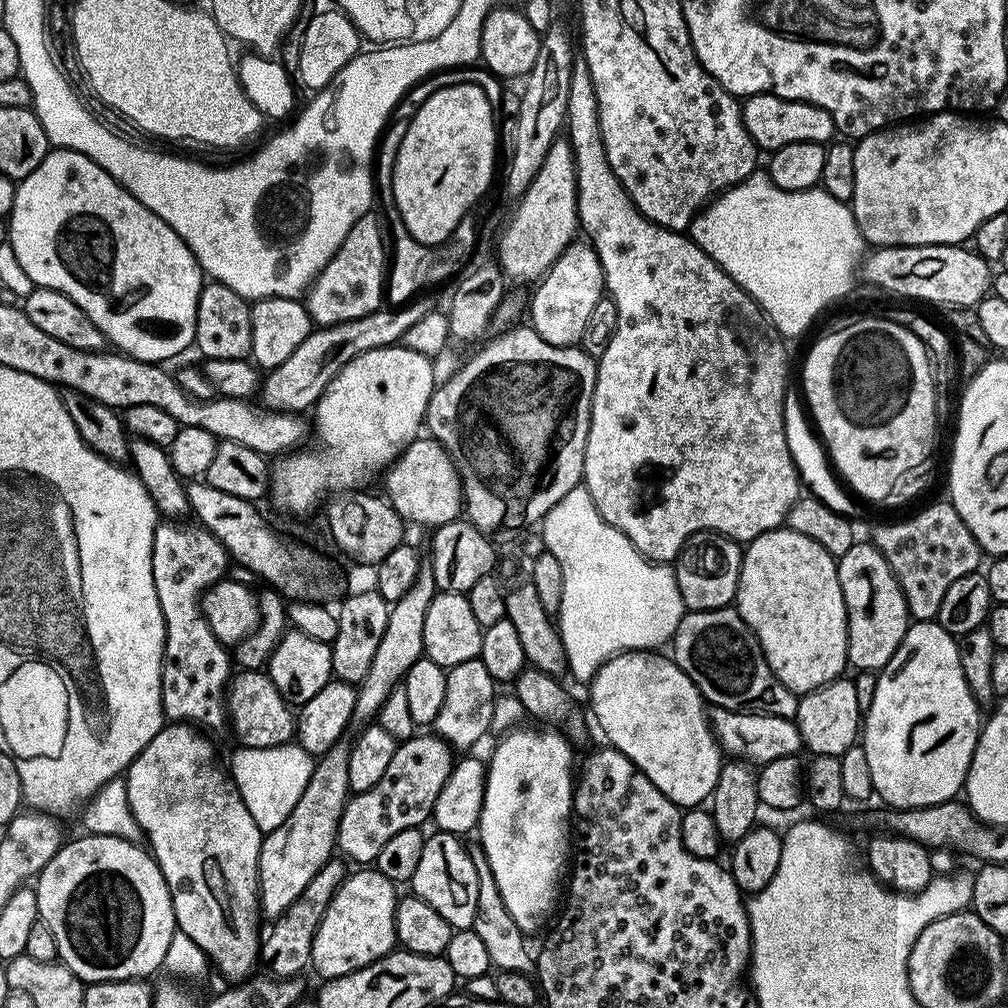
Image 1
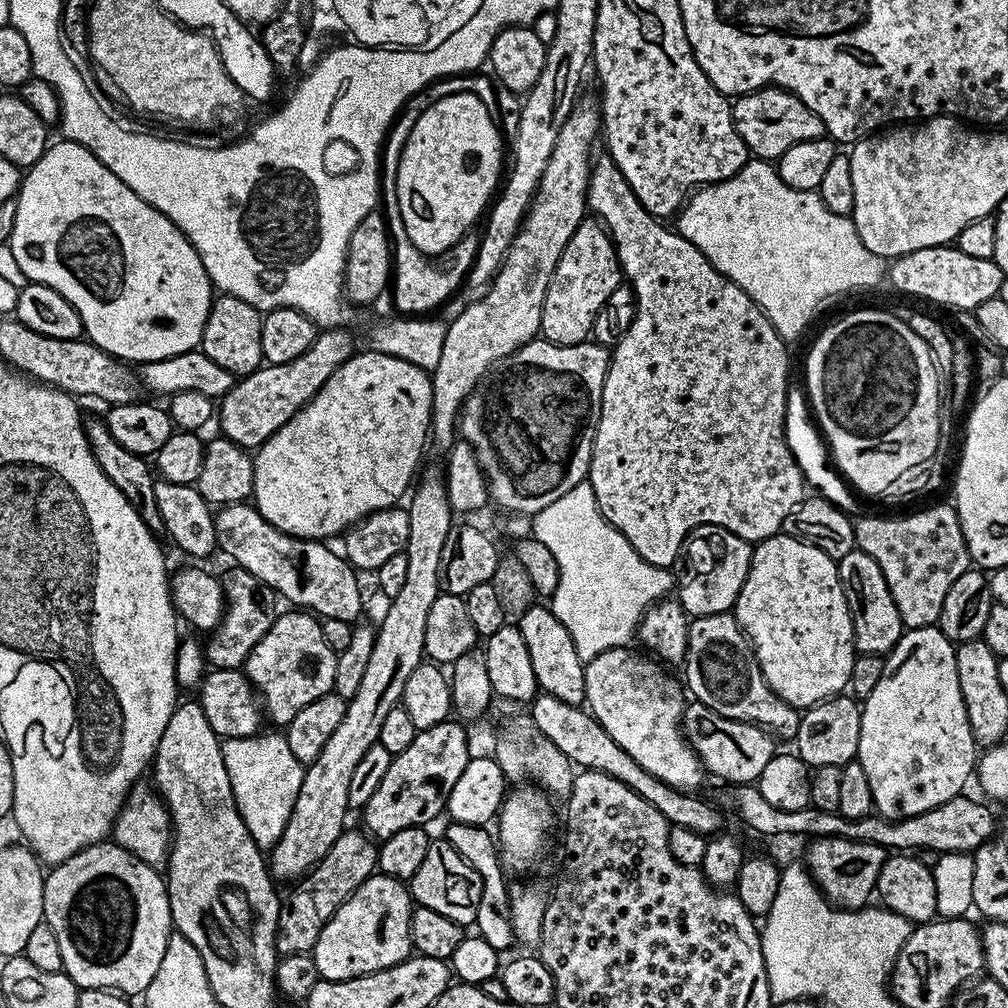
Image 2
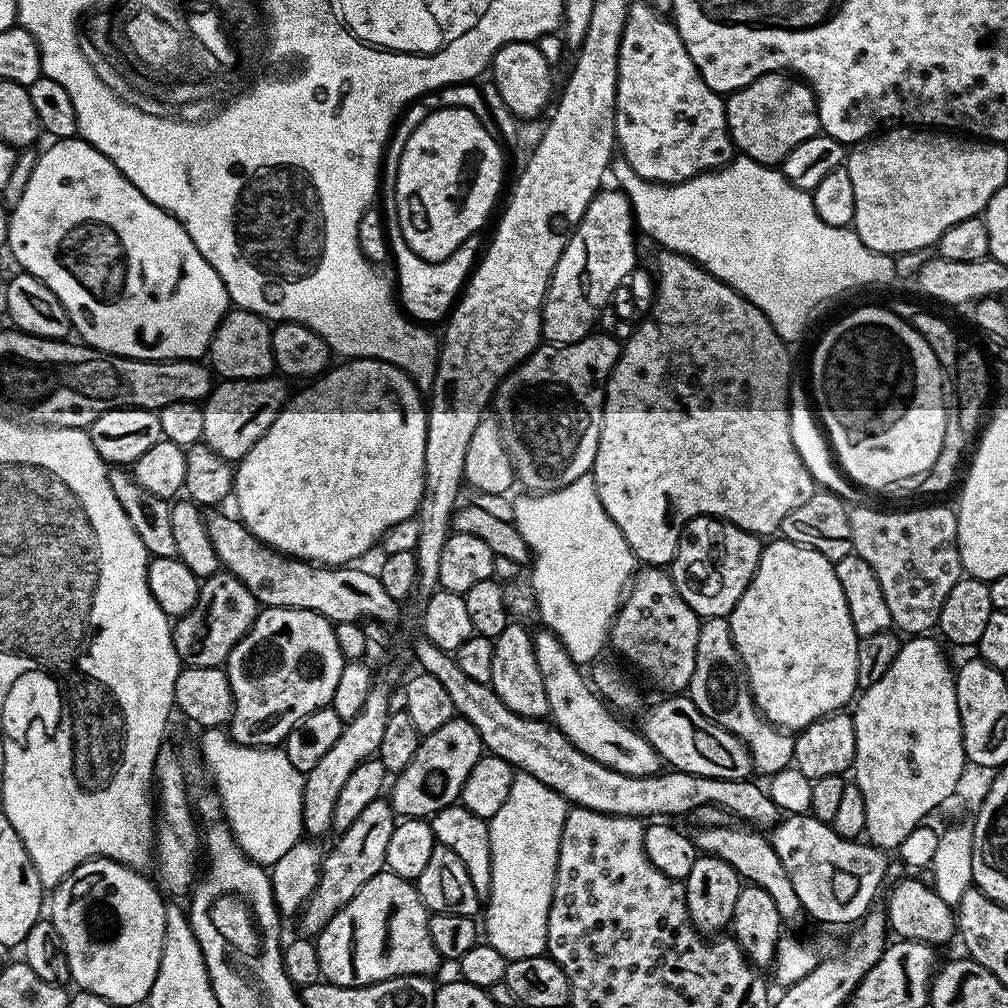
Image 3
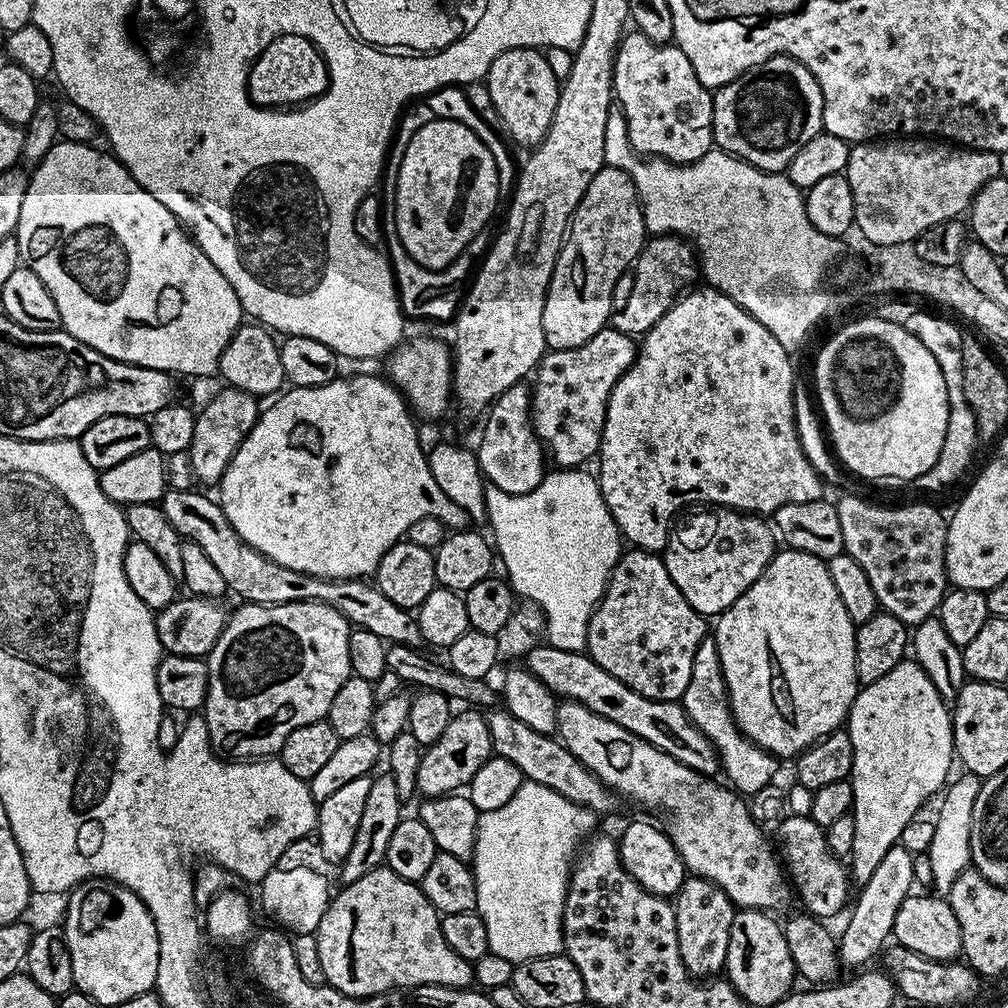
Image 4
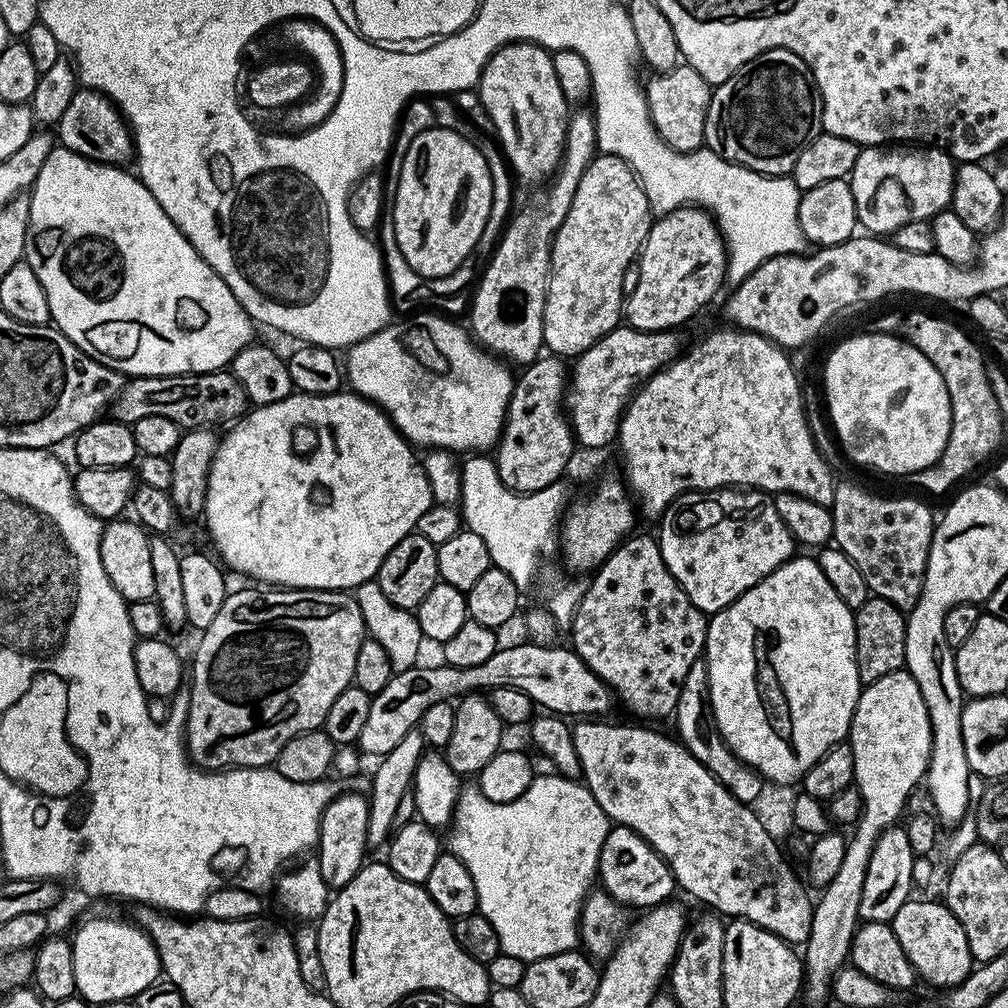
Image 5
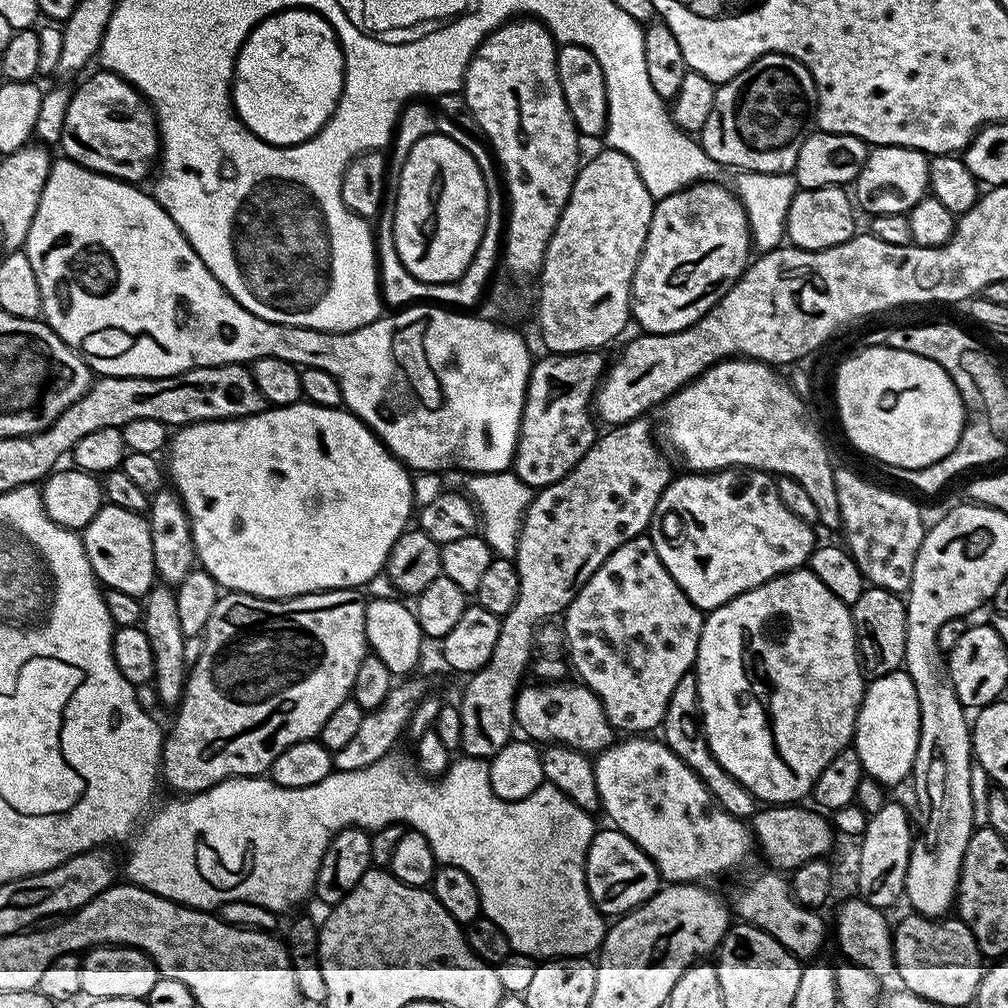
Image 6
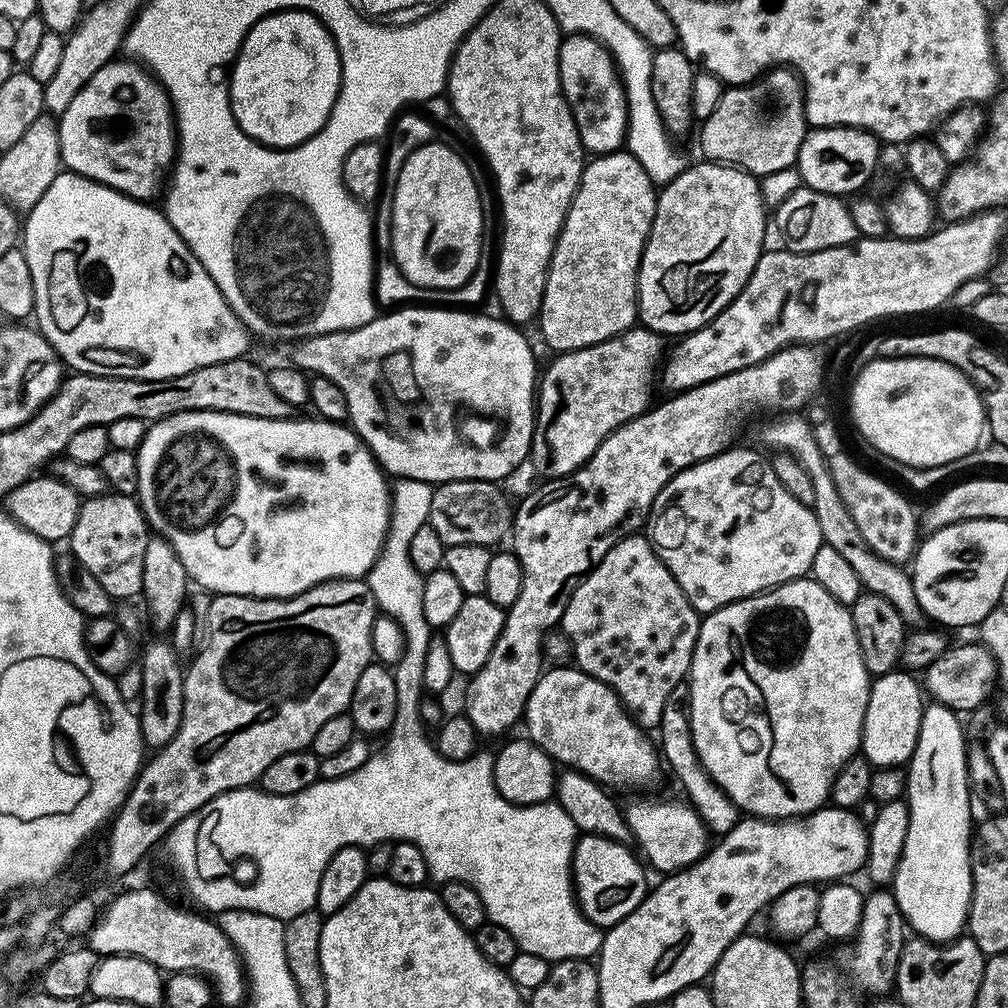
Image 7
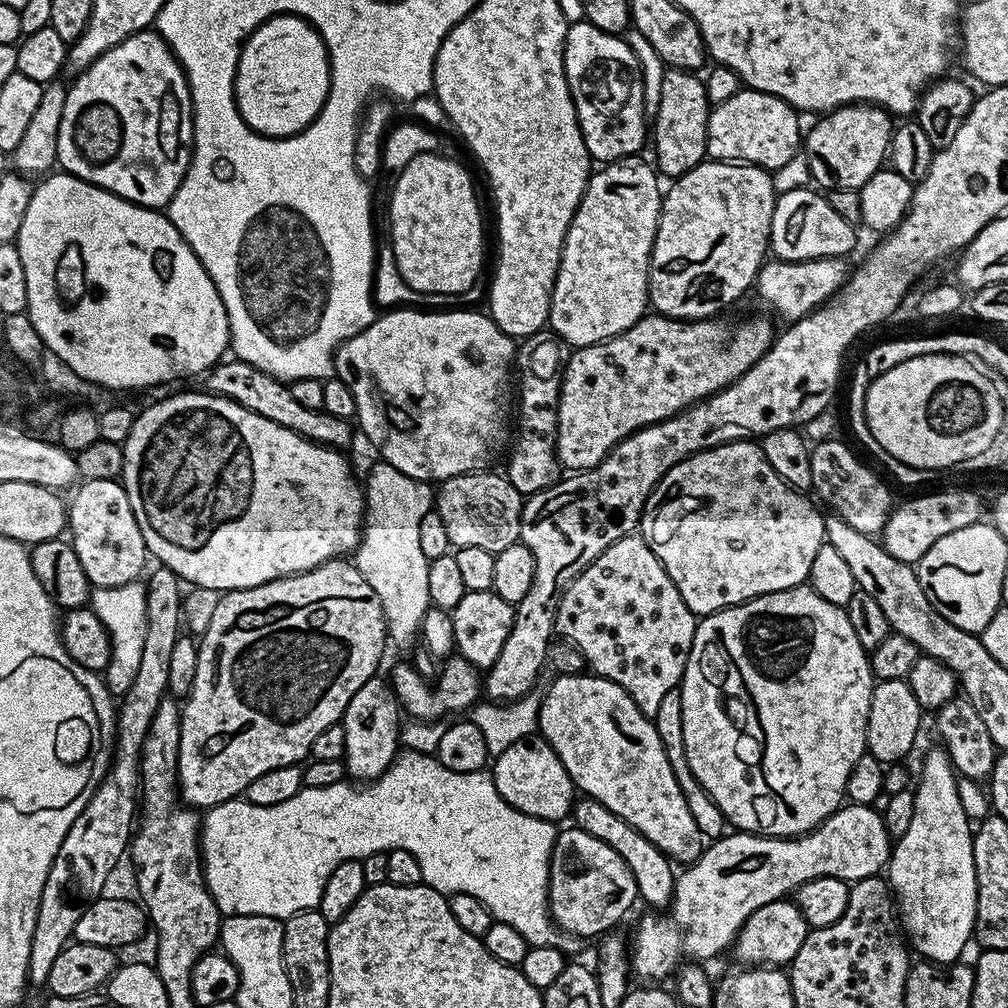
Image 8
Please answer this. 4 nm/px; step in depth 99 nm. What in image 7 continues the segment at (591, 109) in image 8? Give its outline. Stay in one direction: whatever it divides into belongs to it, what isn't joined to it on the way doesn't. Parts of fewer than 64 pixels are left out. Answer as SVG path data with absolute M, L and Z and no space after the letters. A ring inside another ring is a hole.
M568 34L560 42L558 70L564 97L572 108L585 149L592 154L623 149L628 139L628 107L624 82L612 55L593 36Z

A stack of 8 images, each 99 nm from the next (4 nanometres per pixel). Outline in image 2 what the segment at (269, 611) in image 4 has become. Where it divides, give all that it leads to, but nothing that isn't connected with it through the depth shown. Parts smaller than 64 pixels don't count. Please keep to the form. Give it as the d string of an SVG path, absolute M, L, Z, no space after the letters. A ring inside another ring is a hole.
M288 610L285 616L277 615L270 630L262 634L262 642L250 650L242 669L262 701L262 712L276 726L286 726L314 698L322 698L332 691L337 652L326 646L322 638L322 623L307 610Z

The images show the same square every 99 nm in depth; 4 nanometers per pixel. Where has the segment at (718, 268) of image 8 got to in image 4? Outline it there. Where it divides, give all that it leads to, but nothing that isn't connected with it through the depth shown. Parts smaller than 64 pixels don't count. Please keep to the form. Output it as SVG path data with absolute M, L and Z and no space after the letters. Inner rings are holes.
M657 236L649 239L636 258L636 263L630 272L630 280L631 276L632 289L628 292L628 301L625 302L621 312L619 309L611 317L610 324L618 331L626 332L636 338L650 331L654 322L658 322L658 318L662 318L662 314L670 310L677 296L693 283L691 280L695 276L698 276L694 249L687 240L678 236Z

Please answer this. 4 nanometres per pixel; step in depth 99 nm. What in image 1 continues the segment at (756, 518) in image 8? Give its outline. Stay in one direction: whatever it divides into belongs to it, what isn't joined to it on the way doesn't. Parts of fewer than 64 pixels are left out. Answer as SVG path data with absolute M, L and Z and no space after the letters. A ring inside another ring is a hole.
M699 532L685 542L679 556L674 561L678 590L684 599L685 609L701 612L702 610L714 610L715 608L727 608L735 601L736 587L740 577L740 557L742 548L737 541L728 536L722 536L718 532Z

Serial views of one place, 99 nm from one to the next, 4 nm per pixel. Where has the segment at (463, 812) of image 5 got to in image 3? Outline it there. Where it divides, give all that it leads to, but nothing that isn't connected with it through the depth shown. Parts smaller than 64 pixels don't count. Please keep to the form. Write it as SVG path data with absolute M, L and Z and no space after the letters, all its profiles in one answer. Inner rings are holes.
M526 772L513 775L510 794L502 802L502 810L488 821L490 834L490 890L483 909L482 932L487 943L509 960L545 955L548 946L548 915L554 894L554 878L558 866L558 850L562 826L569 805L550 787Z

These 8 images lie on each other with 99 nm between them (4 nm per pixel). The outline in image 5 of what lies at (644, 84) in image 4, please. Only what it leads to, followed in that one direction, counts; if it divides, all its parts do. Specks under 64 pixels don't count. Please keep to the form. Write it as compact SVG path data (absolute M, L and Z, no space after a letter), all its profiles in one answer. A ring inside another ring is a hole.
M684 62L674 70L661 72L653 75L651 78L653 80L650 81L649 84L647 81L646 87L644 88L644 96L648 100L650 118L658 130L658 134L669 146L679 152L693 152L694 150L705 147L706 114L712 101L712 88L702 78L702 74L698 74L698 70L694 70L687 62Z

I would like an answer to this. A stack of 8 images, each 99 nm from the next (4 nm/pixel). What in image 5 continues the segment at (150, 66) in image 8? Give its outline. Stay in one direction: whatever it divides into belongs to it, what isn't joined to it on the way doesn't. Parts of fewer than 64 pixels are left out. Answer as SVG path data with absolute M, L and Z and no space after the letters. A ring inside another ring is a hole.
M78 90L70 106L66 106L66 114L62 114L58 131L58 140L63 147L91 160L97 160L99 164L124 166L127 165L127 160L129 163L133 159L132 129L119 108L103 92Z

